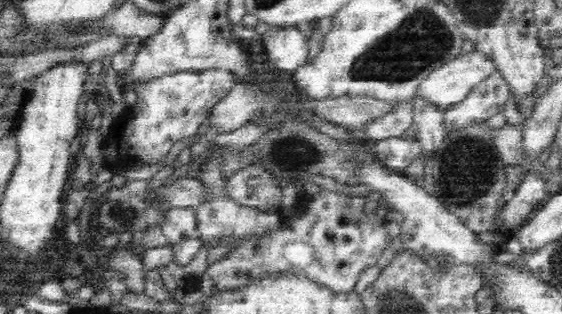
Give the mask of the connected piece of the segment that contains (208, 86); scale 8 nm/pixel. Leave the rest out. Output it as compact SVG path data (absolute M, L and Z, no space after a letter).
M217 67L163 72L159 76L149 76L131 84L130 87L137 92L135 102L128 109L115 112L113 126L99 146L99 160L95 162L85 154L84 142L71 160L62 192L61 208L71 204L73 198L68 200L68 195L77 194L79 190L89 190L97 184L97 180L110 178L130 162L135 162L139 167L161 163L177 142L191 137L204 124L208 111L233 85L233 77L226 68Z

